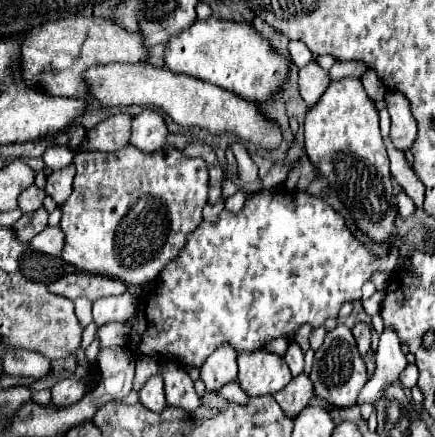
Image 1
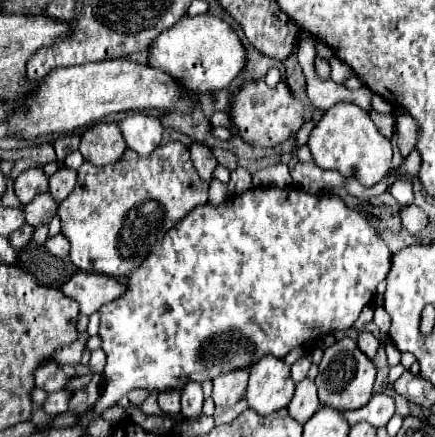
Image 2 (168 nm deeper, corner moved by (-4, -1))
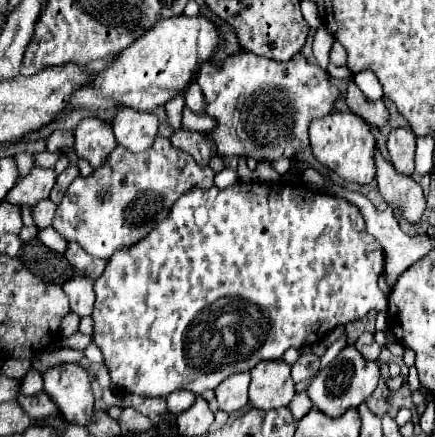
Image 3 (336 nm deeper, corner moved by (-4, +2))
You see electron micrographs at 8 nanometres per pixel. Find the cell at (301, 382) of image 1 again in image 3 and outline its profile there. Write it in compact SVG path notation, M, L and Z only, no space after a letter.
M305 390L303 392L297 392L295 398L289 404L289 410L291 410L291 414L293 414L295 420L301 420L311 408L313 408L313 404L311 404L311 398L307 396Z

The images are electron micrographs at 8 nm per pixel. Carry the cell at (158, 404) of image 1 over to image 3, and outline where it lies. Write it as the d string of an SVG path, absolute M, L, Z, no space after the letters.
M187 390L171 392L171 396L167 396L167 408L169 408L169 412L179 414L179 412L187 410L193 404L193 400L195 400L193 392L187 392Z

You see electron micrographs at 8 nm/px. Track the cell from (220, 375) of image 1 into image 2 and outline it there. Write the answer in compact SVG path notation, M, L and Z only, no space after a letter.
M235 369L227 375L221 375L213 381L213 401L217 407L229 407L235 405L245 397L249 371L247 369Z

